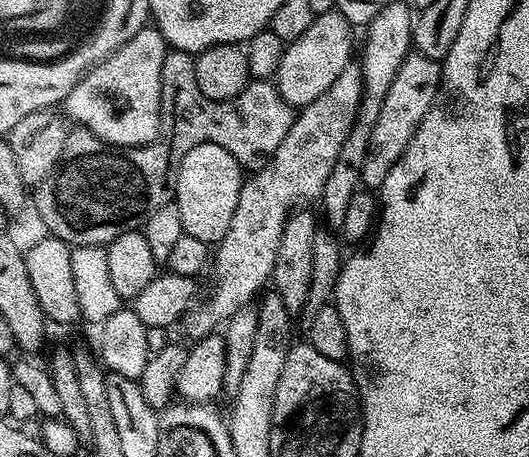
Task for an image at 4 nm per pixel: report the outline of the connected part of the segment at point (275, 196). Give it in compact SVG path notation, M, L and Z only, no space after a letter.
M350 64L340 73L338 80L334 80L334 84L330 84L330 88L326 88L326 92L318 96L318 100L314 100L296 114L294 124L290 132L286 132L286 140L282 140L278 152L274 152L272 159L245 181L240 190L238 208L234 208L234 220L230 220L226 236L214 250L216 283L213 284L208 299L204 303L201 301L193 305L182 319L182 327L184 326L185 332L192 337L192 340L202 339L207 334L213 333L217 327L227 322L230 316L234 316L238 308L249 305L269 285L278 244L282 240L282 228L286 224L288 215L293 210L305 204L315 203L319 199L322 184L326 184L326 176L330 176L330 168L334 168L334 160L338 160L338 152L342 152L342 144L354 124L363 96L364 85L359 65Z

